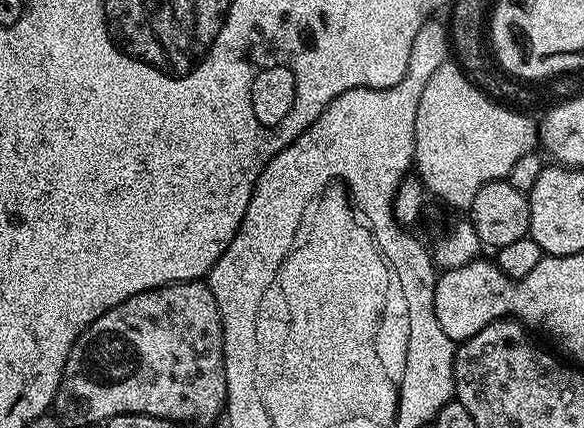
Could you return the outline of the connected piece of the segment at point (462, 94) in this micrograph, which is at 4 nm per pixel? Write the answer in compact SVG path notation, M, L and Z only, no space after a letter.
M453 61L441 65L429 79L415 118L414 170L433 196L467 209L483 185L508 178L513 165L539 141L535 119L494 101Z

